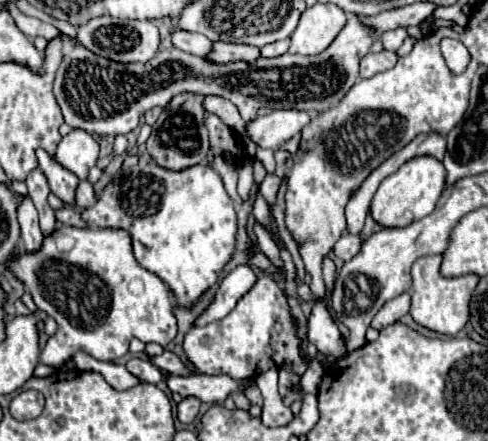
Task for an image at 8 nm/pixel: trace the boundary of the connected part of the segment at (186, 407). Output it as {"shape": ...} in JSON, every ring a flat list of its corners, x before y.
{"shape":[[185,397,179,403,179,407,177,407,177,419,181,423,185,423,185,425,193,423,195,417,197,417,197,413,199,413,199,407,201,407,201,403,195,397]]}

